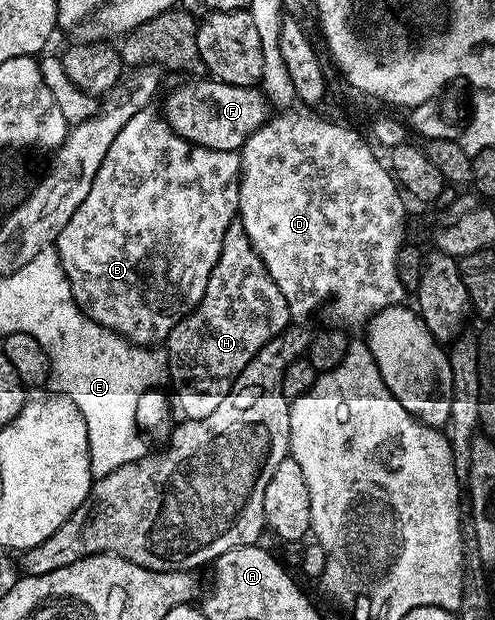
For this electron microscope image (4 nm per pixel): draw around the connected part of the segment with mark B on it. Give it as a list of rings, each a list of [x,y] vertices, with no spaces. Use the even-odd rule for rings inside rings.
[[[148,107],[137,112],[133,119],[126,123],[118,132],[116,139],[109,146],[109,151],[101,160],[97,168],[92,187],[85,201],[77,207],[69,219],[69,223],[62,228],[59,237],[53,244],[61,267],[69,279],[69,287],[75,292],[75,302],[88,317],[101,323],[106,329],[119,333],[126,341],[134,345],[154,346],[154,341],[166,342],[168,335],[179,320],[187,316],[195,304],[203,298],[205,287],[209,283],[209,275],[221,255],[221,239],[225,239],[225,231],[236,220],[239,212],[239,154],[238,152],[209,150],[207,147],[197,146],[192,142],[175,134],[164,118],[154,108]]]

